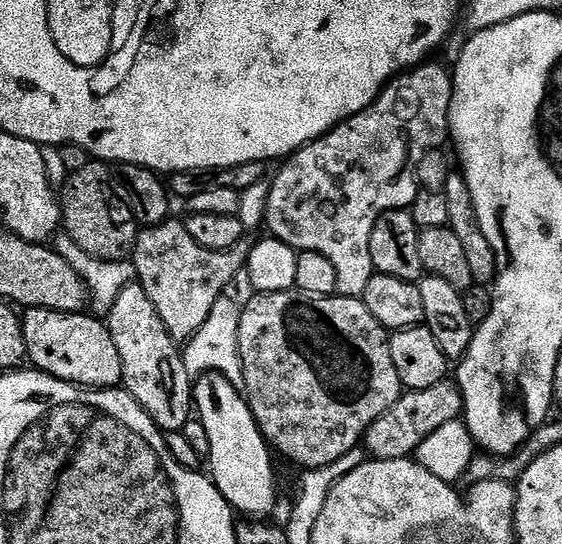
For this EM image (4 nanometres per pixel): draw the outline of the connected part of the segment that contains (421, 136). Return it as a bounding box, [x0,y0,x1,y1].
[266,62,454,297]

